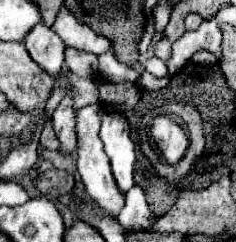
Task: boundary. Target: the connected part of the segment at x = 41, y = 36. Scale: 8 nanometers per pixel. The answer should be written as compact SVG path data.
M39 22L37 26L33 26L33 30L29 30L23 44L33 62L37 62L47 74L57 76L61 72L65 44L51 28Z

